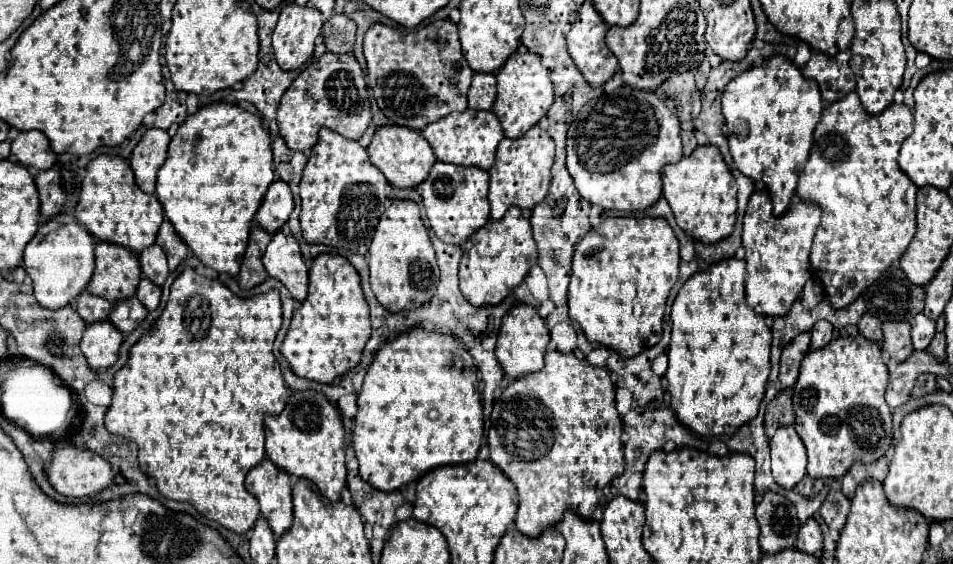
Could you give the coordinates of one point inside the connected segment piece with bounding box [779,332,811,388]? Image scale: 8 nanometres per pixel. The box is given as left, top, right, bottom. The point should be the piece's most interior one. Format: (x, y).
(793, 353)

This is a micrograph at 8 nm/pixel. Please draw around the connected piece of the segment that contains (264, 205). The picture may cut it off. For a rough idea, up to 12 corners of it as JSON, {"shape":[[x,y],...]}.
{"shape":[[275,180],[255,214],[273,234],[285,226],[293,210],[289,184]]}

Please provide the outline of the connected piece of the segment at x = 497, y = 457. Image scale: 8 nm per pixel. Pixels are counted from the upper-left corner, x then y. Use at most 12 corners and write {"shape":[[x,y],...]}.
{"shape":[[573,352],[493,404],[517,530],[591,518],[623,472],[615,384]]}

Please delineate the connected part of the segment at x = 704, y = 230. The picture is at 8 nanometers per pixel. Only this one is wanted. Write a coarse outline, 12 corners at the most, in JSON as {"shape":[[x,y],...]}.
{"shape":[[717,146],[661,172],[677,224],[705,244],[735,226],[737,182]]}

